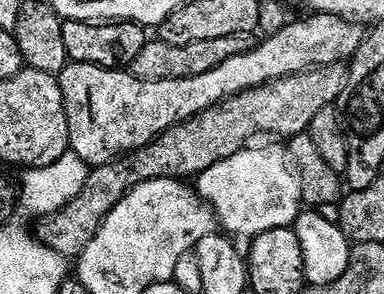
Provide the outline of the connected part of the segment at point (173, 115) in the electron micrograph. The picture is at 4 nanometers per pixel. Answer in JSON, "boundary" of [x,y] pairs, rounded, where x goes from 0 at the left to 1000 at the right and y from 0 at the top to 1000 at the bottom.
{"boundary":[[[182,207],[156,248],[154,276],[164,313],[164,354],[174,381],[182,514],[201,524],[206,544],[216,544],[234,571],[294,551],[318,524],[336,524],[346,510],[372,503],[445,432],[484,415],[508,384],[508,364],[503,364],[508,279],[497,265],[372,272],[323,235],[281,238],[247,218]]]}

